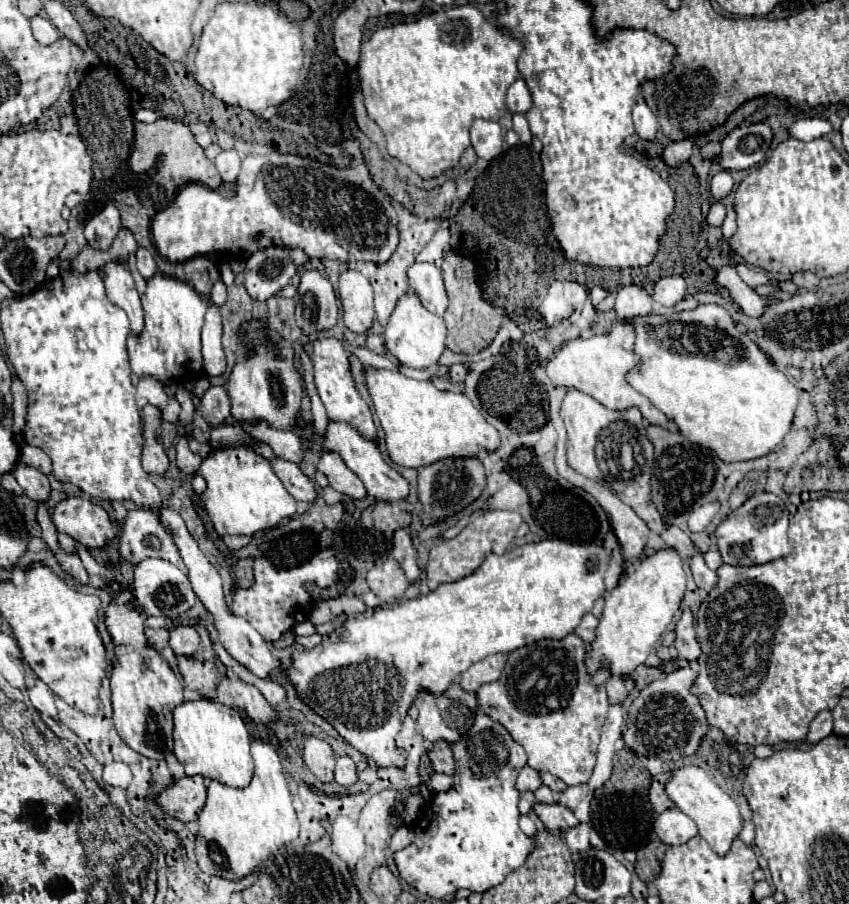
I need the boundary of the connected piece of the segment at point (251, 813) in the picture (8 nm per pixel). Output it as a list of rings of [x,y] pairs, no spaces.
[[[262,741],[252,743],[254,757],[254,779],[246,789],[230,789],[218,781],[208,781],[208,799],[198,817],[198,835],[196,835],[196,859],[204,873],[224,877],[228,881],[244,879],[258,871],[260,863],[268,861],[282,845],[292,843],[298,837],[298,819],[292,807],[292,795],[288,791],[286,777],[282,773],[278,753]]]

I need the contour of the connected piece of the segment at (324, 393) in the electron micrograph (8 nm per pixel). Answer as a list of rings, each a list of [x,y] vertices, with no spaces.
[[[324,337],[324,339],[312,341],[312,363],[314,363],[316,389],[318,389],[318,395],[326,407],[326,411],[328,411],[328,419],[344,421],[344,423],[356,427],[360,431],[360,435],[374,441],[376,439],[376,427],[372,421],[372,413],[354,389],[354,381],[350,377],[348,353],[342,349],[342,343],[334,337]]]

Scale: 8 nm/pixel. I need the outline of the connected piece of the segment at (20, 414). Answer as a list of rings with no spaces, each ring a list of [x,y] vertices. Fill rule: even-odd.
[[[14,379],[12,383],[12,395],[14,395],[14,433],[18,437],[24,437],[24,427],[26,427],[26,389],[24,385]]]

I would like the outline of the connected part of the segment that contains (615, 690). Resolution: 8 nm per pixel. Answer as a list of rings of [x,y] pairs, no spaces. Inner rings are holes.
[[[622,675],[622,677],[610,677],[606,683],[606,693],[608,693],[608,701],[610,705],[618,705],[624,703],[626,697],[636,689],[636,683],[632,681],[630,675]]]

